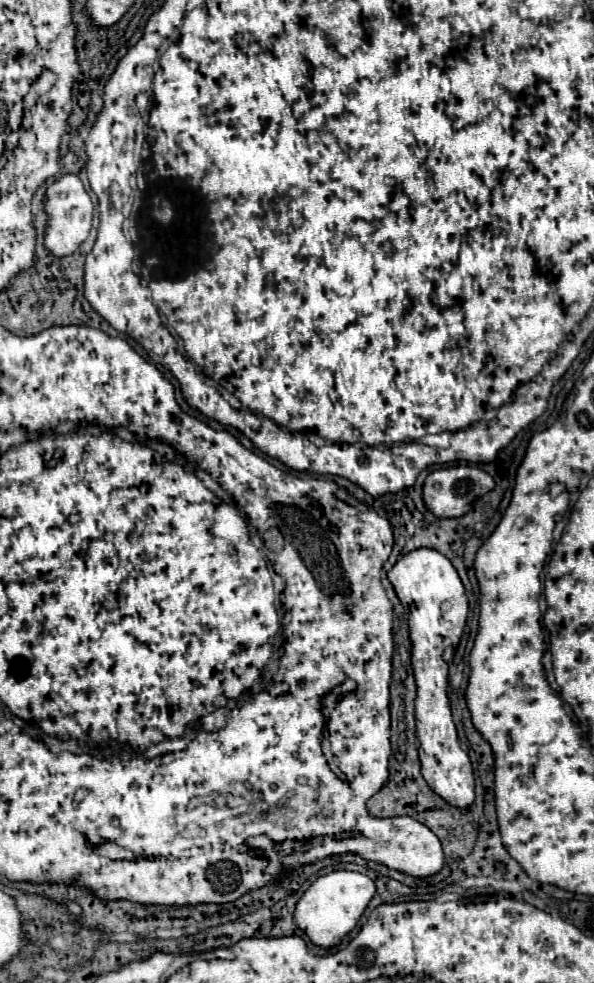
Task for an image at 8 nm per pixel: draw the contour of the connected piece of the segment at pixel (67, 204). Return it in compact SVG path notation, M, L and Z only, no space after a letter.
M62 175L58 181L54 181L48 187L46 213L50 217L46 227L46 237L44 237L44 245L48 247L48 251L54 253L56 257L74 253L80 247L80 243L84 243L92 227L92 199L86 193L84 183L80 181L78 175Z

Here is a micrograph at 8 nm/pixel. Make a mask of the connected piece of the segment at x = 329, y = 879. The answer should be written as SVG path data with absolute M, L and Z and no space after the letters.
M332 871L318 877L296 905L294 921L318 947L336 947L358 923L370 899L376 893L376 885L370 877L356 871Z

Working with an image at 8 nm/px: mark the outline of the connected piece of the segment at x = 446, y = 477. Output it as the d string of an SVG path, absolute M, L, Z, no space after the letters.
M458 465L458 467L446 467L446 469L432 471L424 481L422 497L424 497L424 503L432 515L462 517L472 507L472 503L478 497L486 495L492 487L494 487L494 479L486 471L482 471L474 465Z

